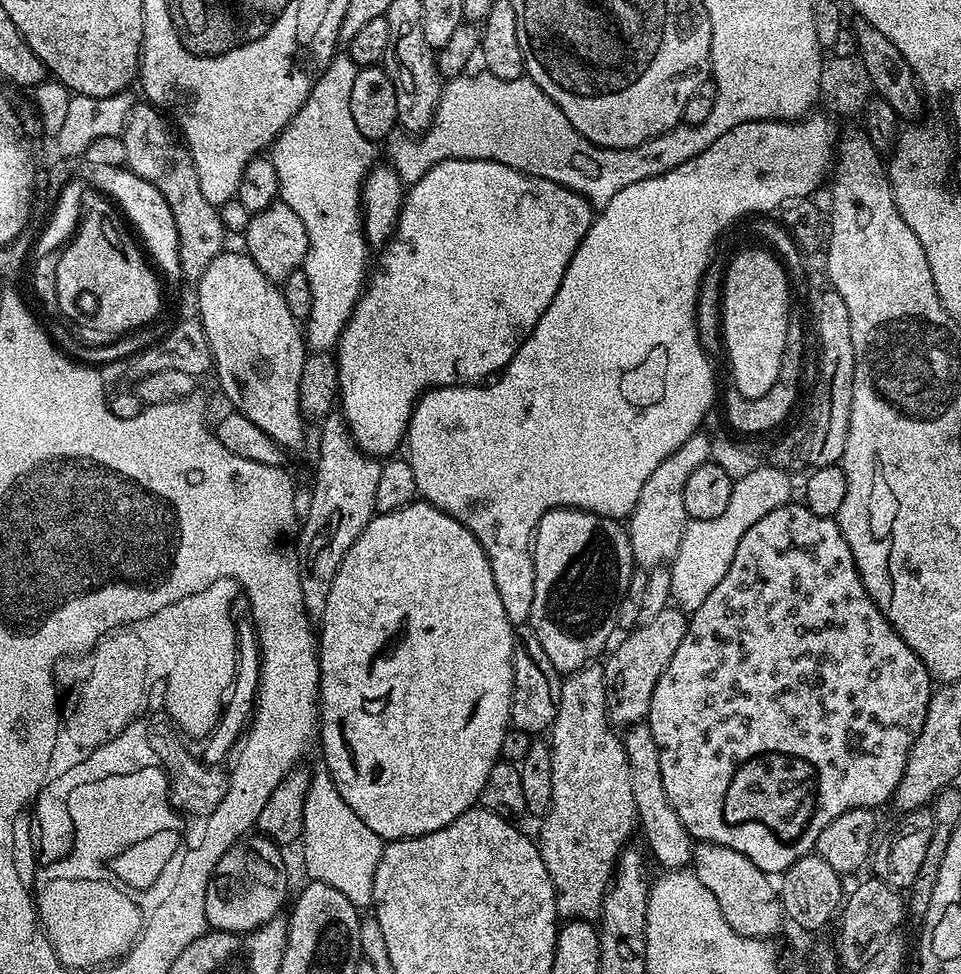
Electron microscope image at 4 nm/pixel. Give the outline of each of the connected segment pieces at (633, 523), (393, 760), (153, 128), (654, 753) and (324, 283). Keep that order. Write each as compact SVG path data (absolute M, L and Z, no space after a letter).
M704 434L686 438L686 442L682 442L682 446L674 450L674 454L667 456L662 466L658 466L658 470L650 474L650 478L646 478L646 486L642 486L642 494L638 494L638 502L632 515L626 520L632 558L637 565L651 570L657 566L667 565L675 558L682 542L684 528L689 522L684 501L686 478L690 478L690 474L694 474L698 466L709 463L711 446L712 440L704 437Z
M413 502L393 512L382 512L373 515L370 523L362 530L362 534L358 534L358 538L350 546L350 550L346 550L346 554L338 566L338 574L334 574L334 582L330 586L330 595L326 597L326 610L318 620L318 659L320 661L318 748L320 744L321 750L324 751L325 765L323 764L323 767L331 776L334 786L338 786L338 794L342 794L342 798L346 798L346 806L350 806L350 810L354 810L354 814L358 814L358 818L362 818L362 822L366 822L366 826L370 826L370 830L374 830L374 834L378 834L381 840L391 842L394 840L409 840L415 836L425 836L434 830L442 830L446 826L450 826L450 822L454 822L454 818L461 816L468 808L477 807L482 794L482 786L486 786L486 778L490 775L490 770L500 760L502 738L508 733L512 719L513 635L514 625L508 620L506 606L502 606L502 594L498 594L498 586L494 586L494 570L490 570L490 562L486 558L478 538L474 538L474 534L470 534L470 530L466 530L466 526L462 526L462 522L450 518L450 514L438 510L432 504Z
M147 102L133 103L122 133L126 146L126 167L150 182L166 198L174 214L175 229L178 230L178 258L181 259L182 277L185 281L196 282L206 266L214 262L216 255L225 251L226 233L219 207L206 202L198 187L196 167L188 152L188 145L173 131L169 121L164 121L160 116L163 116L161 109Z
M644 722L631 725L631 727L629 727L625 732L628 733L626 734L623 733L622 739L624 741L624 749L626 750L626 762L630 766L630 786L631 788L634 789L634 806L636 807L636 819L638 821L639 831L641 833L644 831L644 840L646 843L648 843L648 848L649 848L649 849L647 848L647 851L650 853L650 856L651 856L650 851L652 851L652 856L654 859L657 860L658 863L661 864L662 866L661 869L664 870L687 869L692 862L692 850L694 847L694 841L692 835L690 835L690 833L688 833L688 831L686 830L686 826L682 826L682 822L678 818L678 814L674 810L674 806L670 806L670 802L666 798L666 786L662 786L662 766L660 765L660 751L658 750L658 742L654 742L654 734L651 732L650 729L648 729L647 723Z
M347 54L333 56L328 67L317 76L298 114L294 114L294 118L270 145L270 159L274 162L274 170L278 172L280 183L279 199L283 200L286 206L290 206L290 210L294 210L298 218L302 218L302 226L306 226L308 253L302 269L309 283L312 301L308 317L303 321L302 331L305 345L314 352L331 353L335 349L344 324L350 318L365 287L366 269L369 267L370 248L365 241L362 227L360 189L365 176L377 163L377 145L360 133L358 125L350 115L350 86L354 86L357 71L357 64Z

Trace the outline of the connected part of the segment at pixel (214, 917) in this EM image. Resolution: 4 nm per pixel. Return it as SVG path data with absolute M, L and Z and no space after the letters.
M249 834L230 846L222 858L218 858L218 866L214 866L214 874L206 886L206 922L209 929L217 932L252 932L270 920L281 915L280 907L289 899L288 868L284 865L281 845L271 836Z

